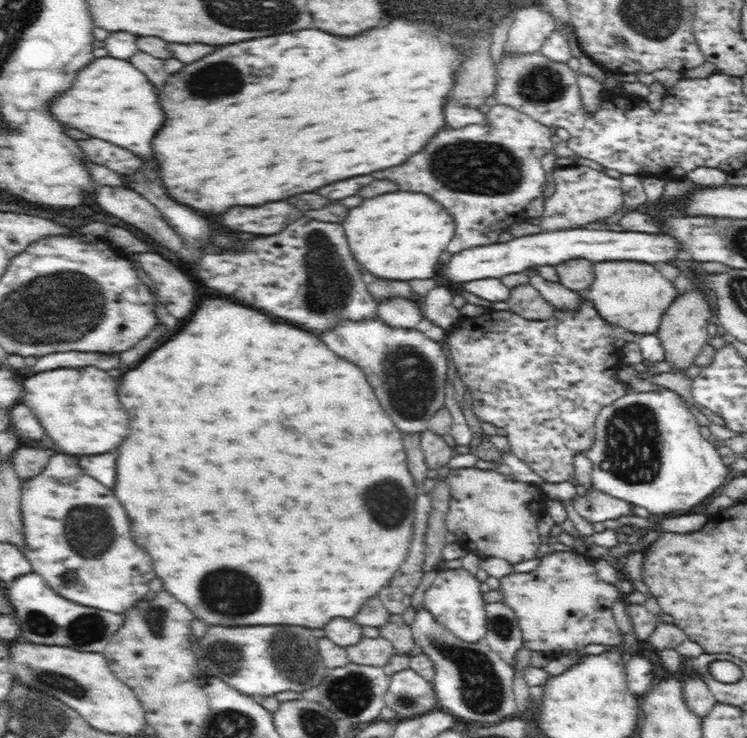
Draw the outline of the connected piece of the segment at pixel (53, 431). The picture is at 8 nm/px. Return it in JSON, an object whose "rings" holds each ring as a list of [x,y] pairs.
{"rings":[[[94,366],[56,368],[20,381],[20,401],[37,416],[58,450],[66,454],[104,454],[122,444],[130,426],[116,392],[118,382]]]}

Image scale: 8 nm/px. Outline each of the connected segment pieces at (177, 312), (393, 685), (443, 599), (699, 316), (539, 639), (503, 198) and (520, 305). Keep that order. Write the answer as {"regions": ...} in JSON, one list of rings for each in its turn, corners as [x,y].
{"regions":[[[[128,252],[130,263],[143,269],[156,286],[158,299],[174,318],[184,318],[196,304],[196,288],[190,278],[158,253]]],[[[408,668],[391,675],[388,690],[384,694],[385,704],[397,713],[398,719],[412,719],[436,708],[436,696],[431,681]]],[[[462,567],[456,569],[437,569],[433,584],[424,594],[425,606],[442,626],[451,630],[459,639],[466,642],[480,641],[486,634],[486,612],[480,592],[480,580]]],[[[697,288],[682,290],[682,294],[678,294],[670,307],[666,308],[661,326],[658,328],[658,337],[662,342],[664,359],[672,363],[674,370],[688,369],[693,366],[696,356],[709,339],[708,326],[712,316],[709,300],[706,300],[703,292]]],[[[554,551],[539,558],[536,568],[530,572],[510,572],[498,578],[502,598],[500,602],[514,611],[518,626],[522,631],[522,646],[553,656],[562,650],[580,650],[588,644],[621,644],[623,633],[614,622],[612,602],[618,598],[618,584],[604,582],[597,573],[593,560],[586,553]]],[[[506,105],[490,106],[484,114],[482,124],[458,130],[446,126],[446,132],[432,140],[426,152],[418,152],[402,168],[374,172],[374,178],[390,178],[400,190],[426,193],[452,216],[455,233],[442,251],[441,262],[448,262],[450,256],[466,248],[498,243],[500,228],[496,226],[516,214],[524,214],[527,204],[542,197],[548,181],[540,160],[555,148],[553,129]]],[[[529,282],[510,288],[510,296],[506,303],[508,310],[526,320],[547,320],[553,317],[555,312],[555,307]]]]}

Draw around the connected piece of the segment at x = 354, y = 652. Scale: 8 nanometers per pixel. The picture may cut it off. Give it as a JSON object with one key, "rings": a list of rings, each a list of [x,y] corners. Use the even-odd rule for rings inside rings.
{"rings":[[[362,636],[356,644],[344,646],[348,659],[354,664],[366,664],[370,666],[383,667],[389,658],[395,654],[393,644],[390,640],[382,637]]]}

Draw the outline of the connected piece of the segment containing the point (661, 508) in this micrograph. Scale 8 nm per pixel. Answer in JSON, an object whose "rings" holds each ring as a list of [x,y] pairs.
{"rings":[[[668,388],[638,393],[630,390],[614,404],[603,407],[595,420],[594,444],[586,451],[592,464],[592,488],[629,502],[634,508],[646,508],[646,512],[662,516],[662,520],[670,520],[670,516],[698,516],[710,498],[718,496],[718,488],[726,482],[730,470],[714,445],[700,434],[701,422],[692,403]]]}

